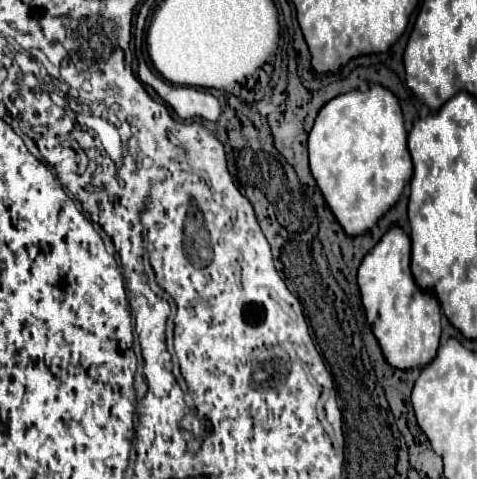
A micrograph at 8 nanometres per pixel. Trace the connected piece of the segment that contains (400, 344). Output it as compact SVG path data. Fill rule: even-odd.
M391 228L381 242L363 258L359 266L359 292L371 326L385 360L399 370L421 368L435 358L441 336L441 310L433 294L421 292L409 270L409 236L401 228Z

